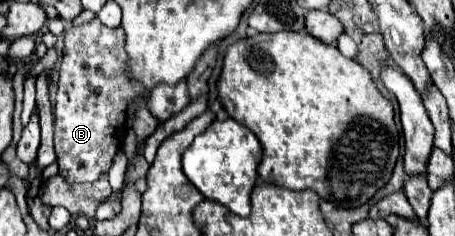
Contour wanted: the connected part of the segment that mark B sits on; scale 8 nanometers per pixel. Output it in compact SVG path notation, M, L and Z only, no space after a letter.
M92 19L78 27L70 25L64 31L64 53L54 105L54 147L60 167L58 173L68 183L94 183L112 167L116 153L122 149L128 99L144 91L140 83L128 81L124 71L126 51L124 31L120 27L108 29L98 19Z

